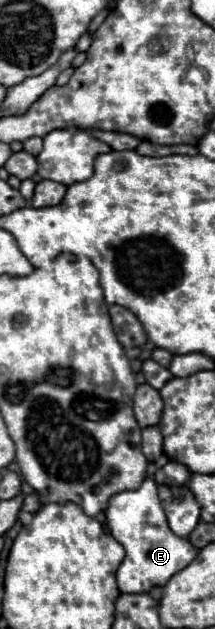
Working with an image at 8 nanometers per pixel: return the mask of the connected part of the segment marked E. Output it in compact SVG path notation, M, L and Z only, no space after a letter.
M144 479L136 491L116 493L108 503L108 531L126 551L126 557L116 571L120 593L146 593L156 585L166 585L176 571L182 571L198 555L198 549L188 539L178 537L168 527L156 489L158 487L152 479Z

